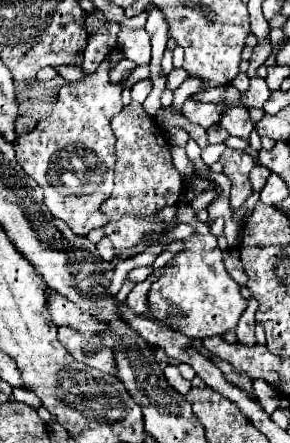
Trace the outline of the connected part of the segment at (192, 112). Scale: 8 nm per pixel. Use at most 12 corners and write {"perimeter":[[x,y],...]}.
{"perimeter":[[186,99],[182,115],[204,129],[220,123],[230,103]]}

